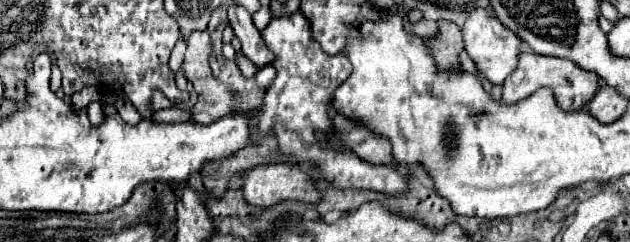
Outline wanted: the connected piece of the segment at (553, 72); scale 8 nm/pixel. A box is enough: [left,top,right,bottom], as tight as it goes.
[502,51,600,111]

